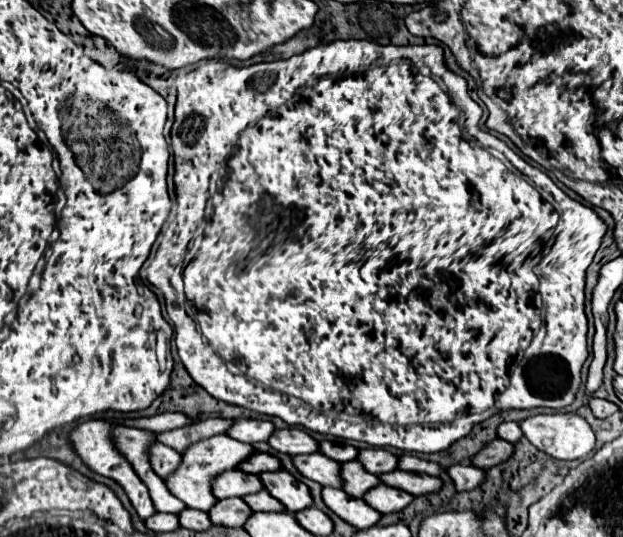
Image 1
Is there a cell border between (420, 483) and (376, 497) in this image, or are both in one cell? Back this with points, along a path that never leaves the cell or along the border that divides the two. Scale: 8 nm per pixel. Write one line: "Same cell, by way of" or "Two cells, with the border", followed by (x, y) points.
Two cells, with the border (380, 483), (387, 484), (389, 487), (397, 488), (398, 490), (403, 490), (404, 492), (408, 492), (408, 494), (411, 494), (414, 497)

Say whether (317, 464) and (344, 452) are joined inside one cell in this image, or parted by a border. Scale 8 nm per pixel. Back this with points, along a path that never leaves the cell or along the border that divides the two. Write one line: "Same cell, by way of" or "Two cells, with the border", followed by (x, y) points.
Two cells, with the border (318, 452), (340, 463)

